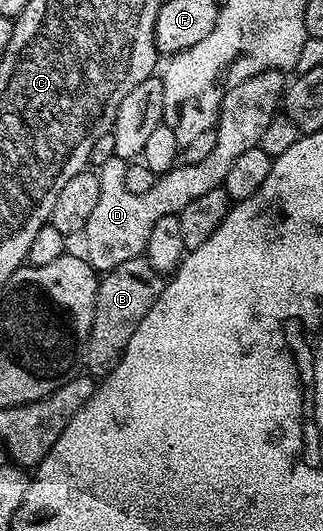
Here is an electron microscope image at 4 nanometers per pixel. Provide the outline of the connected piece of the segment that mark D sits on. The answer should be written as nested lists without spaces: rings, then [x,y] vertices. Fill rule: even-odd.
[[[263,71],[254,73],[254,77],[246,77],[242,85],[234,85],[226,93],[220,106],[220,115],[214,128],[216,144],[208,154],[206,161],[198,165],[186,165],[181,162],[170,170],[163,172],[157,178],[154,189],[146,193],[130,193],[126,189],[126,169],[128,163],[112,155],[98,169],[100,176],[100,192],[94,213],[90,213],[90,221],[86,221],[82,232],[84,251],[90,266],[98,273],[103,273],[122,265],[122,261],[130,261],[134,257],[144,255],[148,250],[150,229],[154,229],[154,221],[167,215],[179,215],[190,201],[210,193],[210,189],[224,186],[226,172],[230,165],[246,149],[259,147],[262,132],[270,125],[270,121],[281,110],[284,92],[286,90],[285,72]]]

